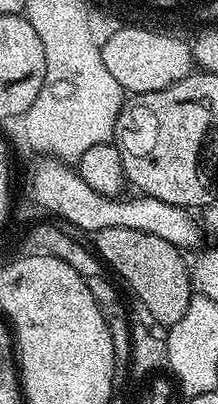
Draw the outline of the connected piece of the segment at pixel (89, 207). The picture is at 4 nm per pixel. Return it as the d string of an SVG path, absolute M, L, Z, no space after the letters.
M36 158L28 168L28 196L40 208L53 212L65 220L65 225L73 224L88 234L107 228L125 228L126 230L142 230L146 234L154 234L154 238L163 238L175 248L189 250L199 249L202 228L191 211L187 208L170 206L170 202L161 202L158 198L138 194L134 200L113 198L98 194L98 190L86 186L82 182L79 171L65 161L55 158Z

